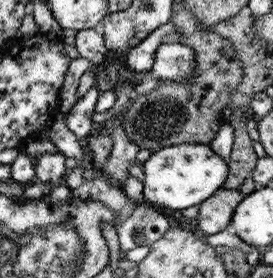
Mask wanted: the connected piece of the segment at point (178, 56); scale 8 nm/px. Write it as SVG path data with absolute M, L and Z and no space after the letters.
M182 44L162 45L150 73L164 83L186 84L197 67L196 55L194 48Z

